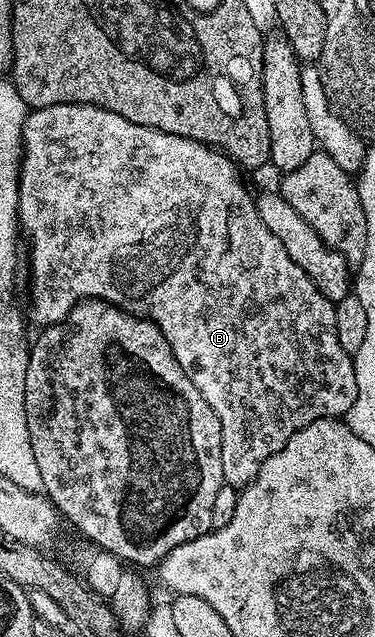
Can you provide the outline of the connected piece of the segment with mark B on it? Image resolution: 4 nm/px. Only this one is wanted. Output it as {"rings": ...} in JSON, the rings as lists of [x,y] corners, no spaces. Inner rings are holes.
{"rings":[[[65,102],[39,110],[31,109],[26,115],[26,123],[22,129],[22,165],[18,171],[18,225],[25,241],[26,238],[30,241],[30,266],[34,269],[34,279],[30,282],[30,306],[34,309],[34,318],[39,322],[39,327],[45,328],[57,322],[63,322],[72,312],[72,308],[83,298],[98,298],[102,302],[110,302],[112,305],[126,310],[129,314],[137,314],[139,318],[148,318],[155,322],[160,328],[164,340],[168,340],[180,368],[184,368],[188,380],[192,380],[192,384],[196,384],[196,388],[200,388],[200,396],[204,396],[204,400],[208,400],[212,412],[216,412],[216,416],[220,420],[222,425],[220,460],[224,464],[222,481],[225,485],[235,488],[241,488],[250,483],[260,472],[264,460],[268,460],[268,456],[280,452],[280,448],[284,448],[284,444],[288,444],[288,440],[293,436],[295,430],[304,428],[321,418],[341,419],[348,412],[348,408],[352,408],[352,404],[356,404],[356,388],[358,387],[356,372],[354,371],[354,359],[351,354],[344,352],[344,348],[340,348],[340,336],[336,336],[335,303],[329,302],[324,296],[324,292],[320,292],[320,288],[316,288],[316,284],[312,284],[308,272],[304,272],[304,268],[300,268],[300,264],[296,264],[296,260],[292,260],[292,256],[288,256],[284,244],[280,244],[280,240],[262,223],[258,215],[258,203],[255,195],[253,193],[250,195],[249,188],[242,183],[241,173],[243,174],[243,171],[238,163],[215,147],[205,146],[203,142],[197,142],[184,136],[160,132],[156,128],[132,124],[132,120],[124,120],[124,116],[120,116],[116,112],[83,102]]]}

